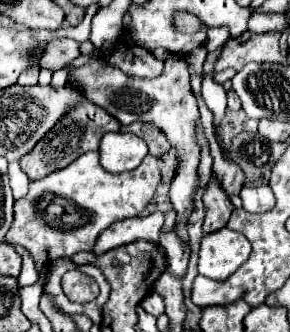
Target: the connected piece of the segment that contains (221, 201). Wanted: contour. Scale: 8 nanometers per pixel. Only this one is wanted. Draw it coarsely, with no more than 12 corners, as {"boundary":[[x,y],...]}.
{"boundary":[[219,179],[205,185],[205,233],[223,229],[235,209]]}

